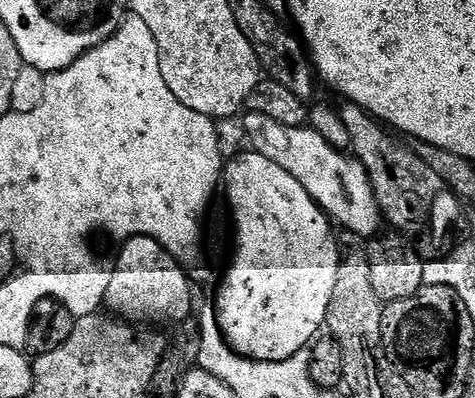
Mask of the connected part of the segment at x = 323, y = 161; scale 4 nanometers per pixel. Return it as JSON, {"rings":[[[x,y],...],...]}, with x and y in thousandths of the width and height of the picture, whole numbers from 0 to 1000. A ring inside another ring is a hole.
{"rings":[[[518,281],[514,294],[516,344],[533,362],[526,367],[571,399],[571,410],[587,410],[596,430],[629,450],[646,490],[655,490],[661,510],[682,525],[707,563],[712,555],[718,563],[714,568],[760,601],[783,598],[800,578],[794,573],[806,565],[806,538],[785,490],[773,430],[749,394],[688,359],[682,334],[667,334],[657,319],[604,319],[543,281]]]}

